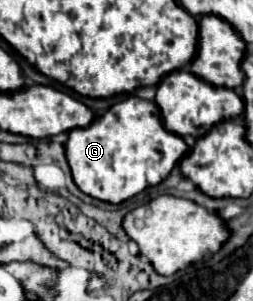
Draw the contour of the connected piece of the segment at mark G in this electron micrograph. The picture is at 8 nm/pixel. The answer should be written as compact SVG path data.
M129 97L113 105L85 129L71 129L65 149L77 187L107 203L121 203L163 183L189 153L189 145L181 137L165 131L161 109L141 97Z

